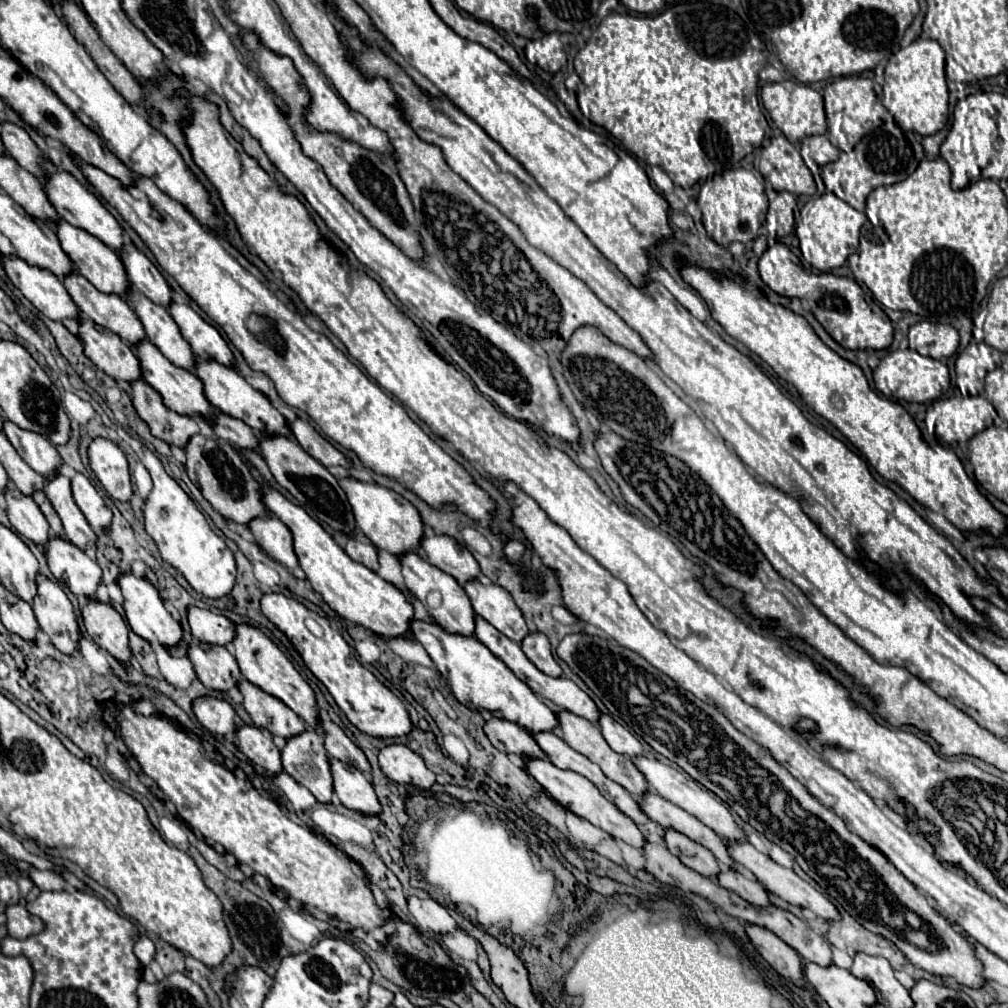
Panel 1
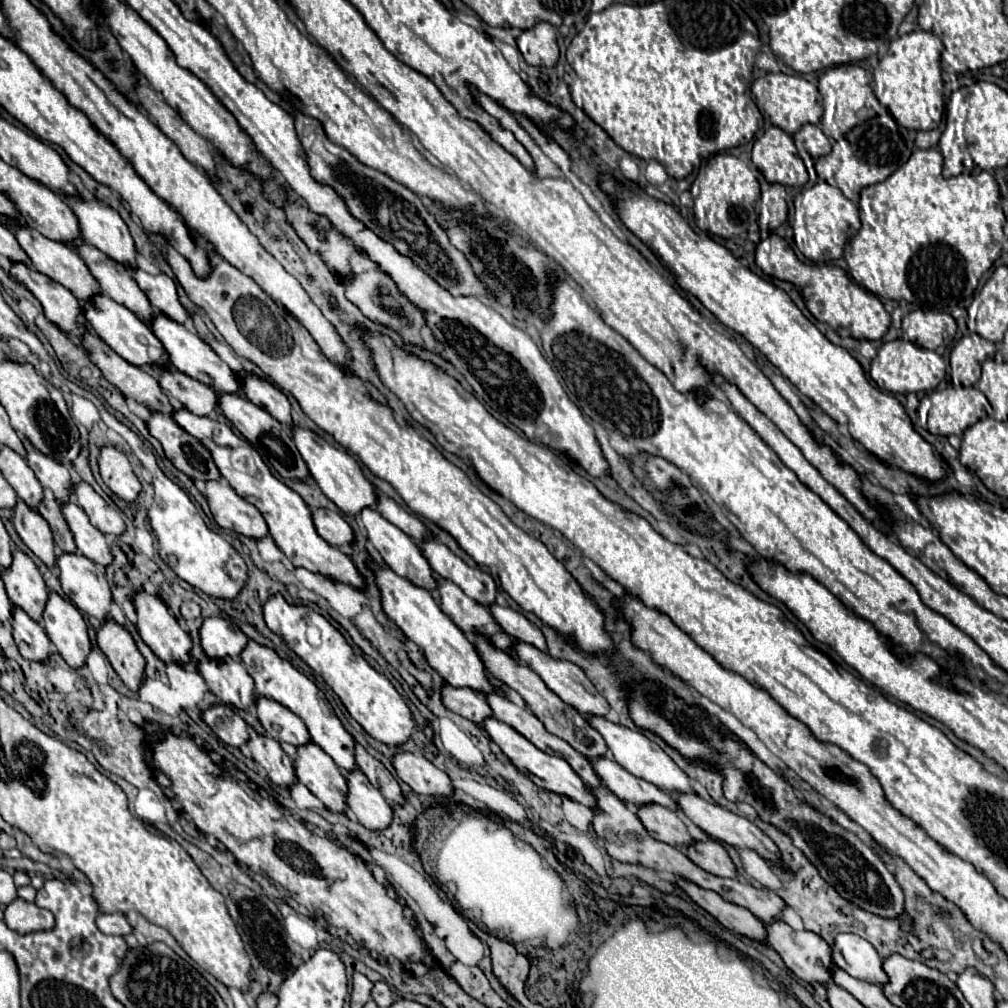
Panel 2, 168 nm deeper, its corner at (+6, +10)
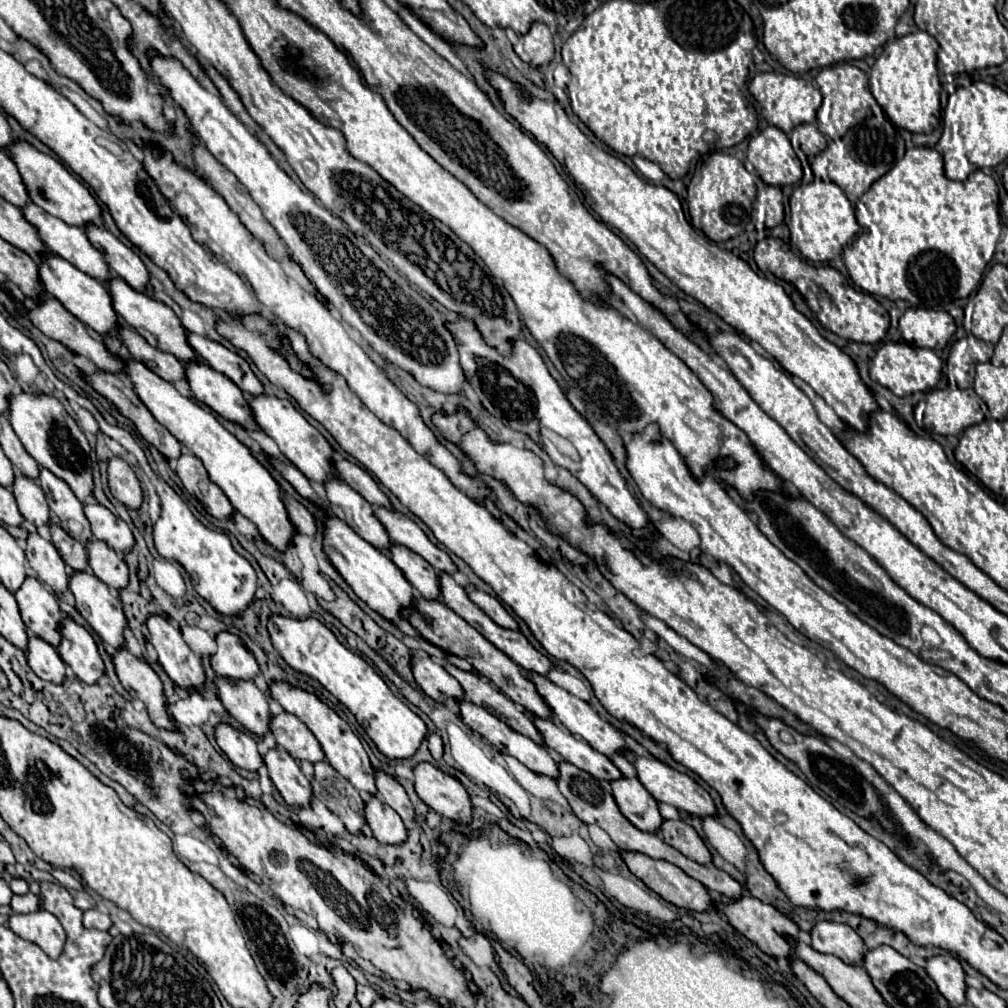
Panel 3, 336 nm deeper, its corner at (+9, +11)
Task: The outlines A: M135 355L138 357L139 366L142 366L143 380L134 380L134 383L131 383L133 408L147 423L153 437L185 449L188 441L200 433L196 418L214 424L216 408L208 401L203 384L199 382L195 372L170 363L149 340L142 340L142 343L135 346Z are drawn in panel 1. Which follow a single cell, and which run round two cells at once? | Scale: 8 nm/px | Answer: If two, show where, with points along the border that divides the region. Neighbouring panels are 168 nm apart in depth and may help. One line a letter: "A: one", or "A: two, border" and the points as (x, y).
A: two, border (142, 380), (145, 380), (157, 392), (169, 408), (180, 414), (195, 418)

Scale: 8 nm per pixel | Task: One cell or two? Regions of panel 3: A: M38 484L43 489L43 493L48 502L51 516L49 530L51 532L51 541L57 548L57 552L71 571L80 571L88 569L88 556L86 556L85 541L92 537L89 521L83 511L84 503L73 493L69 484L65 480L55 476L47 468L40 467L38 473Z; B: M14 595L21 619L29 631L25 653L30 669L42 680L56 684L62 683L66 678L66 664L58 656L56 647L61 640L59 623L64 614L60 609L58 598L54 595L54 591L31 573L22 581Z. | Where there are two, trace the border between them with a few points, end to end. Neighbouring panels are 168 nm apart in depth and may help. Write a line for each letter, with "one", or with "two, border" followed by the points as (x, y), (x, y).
A: two, border (52, 517), (72, 537), (83, 543)
B: two, border (29, 632), (35, 633), (55, 647)

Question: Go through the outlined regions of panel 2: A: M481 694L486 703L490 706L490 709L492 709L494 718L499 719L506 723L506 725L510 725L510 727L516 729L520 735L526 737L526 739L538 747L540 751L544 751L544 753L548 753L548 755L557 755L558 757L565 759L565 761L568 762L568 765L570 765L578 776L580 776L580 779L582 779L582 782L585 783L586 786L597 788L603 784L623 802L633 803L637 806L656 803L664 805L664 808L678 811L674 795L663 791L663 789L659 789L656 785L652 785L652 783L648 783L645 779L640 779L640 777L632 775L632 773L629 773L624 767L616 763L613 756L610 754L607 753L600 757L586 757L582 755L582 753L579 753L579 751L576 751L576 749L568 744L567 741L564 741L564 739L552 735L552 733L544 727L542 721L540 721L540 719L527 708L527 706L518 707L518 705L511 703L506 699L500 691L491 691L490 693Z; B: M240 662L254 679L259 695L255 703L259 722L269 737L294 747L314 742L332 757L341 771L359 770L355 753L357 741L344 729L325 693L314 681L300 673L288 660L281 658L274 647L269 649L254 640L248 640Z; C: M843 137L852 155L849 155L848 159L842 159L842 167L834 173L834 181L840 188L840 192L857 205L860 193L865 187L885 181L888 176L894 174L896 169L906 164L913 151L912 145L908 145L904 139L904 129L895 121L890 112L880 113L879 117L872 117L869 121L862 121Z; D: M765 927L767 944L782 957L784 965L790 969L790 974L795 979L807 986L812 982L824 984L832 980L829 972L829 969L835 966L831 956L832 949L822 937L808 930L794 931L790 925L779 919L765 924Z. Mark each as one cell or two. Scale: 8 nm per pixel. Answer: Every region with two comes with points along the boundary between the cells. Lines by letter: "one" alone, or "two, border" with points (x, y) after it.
A: two, border (586, 757), (587, 762), (601, 783)
B: two, border (259, 696), (271, 698), (289, 708), (303, 722), (312, 741)
C: one
D: one

